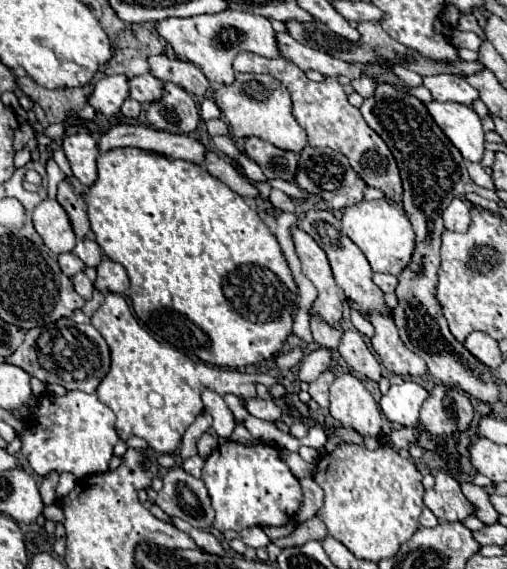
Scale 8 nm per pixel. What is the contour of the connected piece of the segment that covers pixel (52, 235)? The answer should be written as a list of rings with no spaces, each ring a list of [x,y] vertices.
[[[44,199],[40,205],[36,205],[32,221],[34,221],[34,229],[38,231],[38,235],[44,239],[44,245],[52,253],[60,255],[74,249],[76,235],[68,213],[58,201]]]

